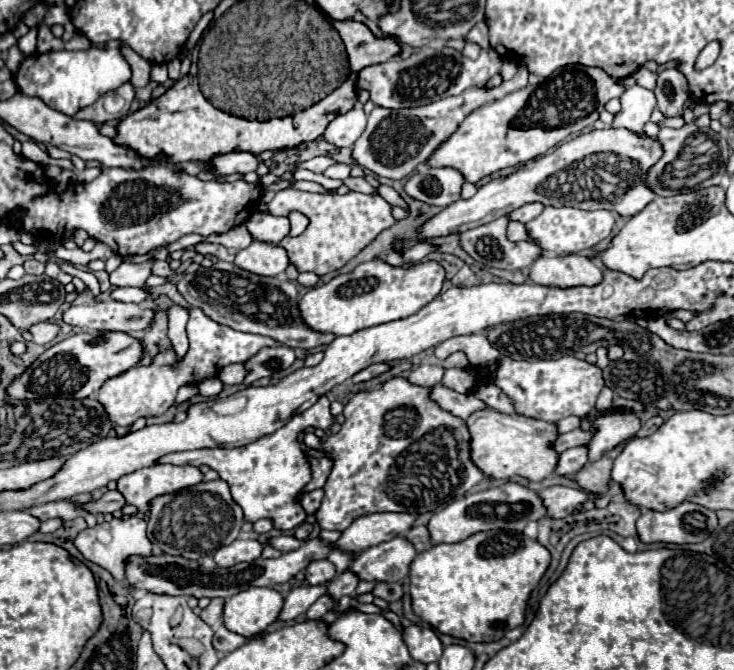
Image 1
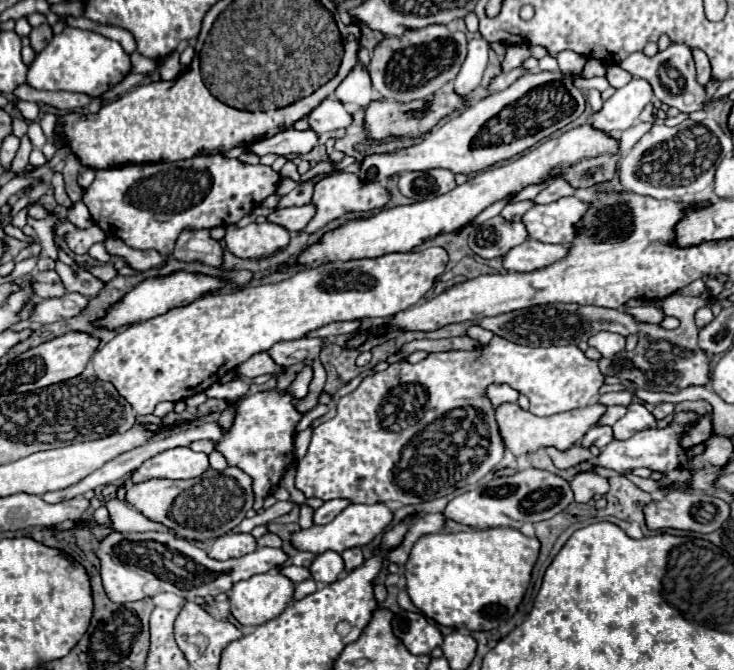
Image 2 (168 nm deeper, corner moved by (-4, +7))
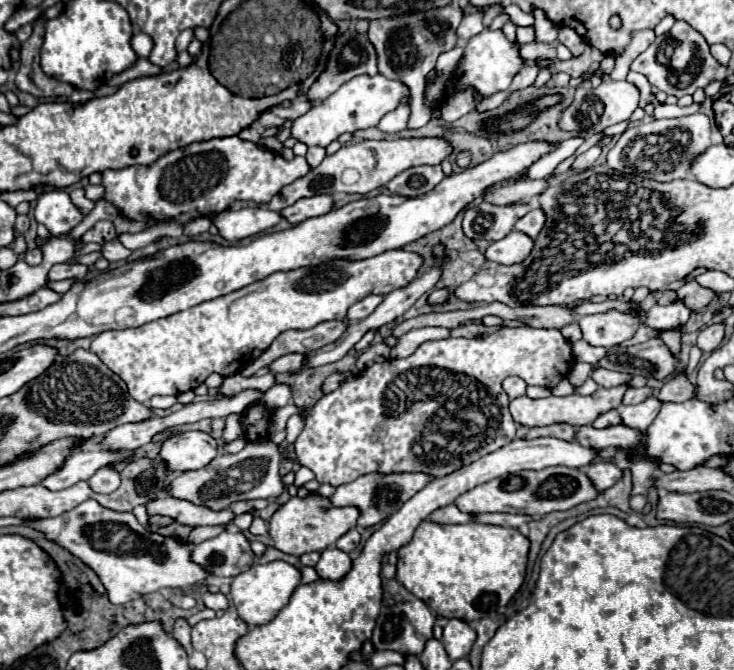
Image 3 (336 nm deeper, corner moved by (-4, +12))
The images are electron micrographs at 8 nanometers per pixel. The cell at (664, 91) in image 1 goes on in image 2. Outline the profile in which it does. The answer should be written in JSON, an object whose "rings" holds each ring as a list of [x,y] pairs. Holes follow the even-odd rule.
{"rings":[[[671,43],[665,51],[659,51],[653,57],[647,57],[641,51],[639,53],[631,53],[625,61],[621,61],[621,67],[625,71],[629,71],[633,77],[641,77],[641,79],[649,81],[649,85],[653,87],[655,97],[661,103],[665,103],[669,107],[677,107],[683,113],[705,109],[707,93],[705,93],[705,87],[697,81],[693,49],[689,45],[685,45],[685,43]]]}

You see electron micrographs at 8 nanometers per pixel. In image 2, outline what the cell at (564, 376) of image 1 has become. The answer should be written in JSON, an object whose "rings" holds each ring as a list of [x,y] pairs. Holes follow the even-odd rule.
{"rings":[[[493,337],[489,341],[489,345],[473,349],[473,351],[439,351],[439,353],[429,353],[423,361],[411,365],[407,361],[399,361],[399,363],[391,363],[389,369],[381,371],[381,373],[373,373],[369,377],[365,377],[361,381],[361,385],[351,391],[349,395],[341,397],[337,403],[337,413],[331,419],[321,421],[319,425],[315,425],[313,429],[313,437],[307,449],[307,455],[299,461],[299,469],[297,469],[297,477],[295,477],[295,487],[305,493],[305,497],[319,497],[323,501],[329,499],[337,499],[337,497],[345,497],[351,503],[387,503],[387,501],[395,501],[401,505],[417,505],[423,501],[431,501],[431,499],[439,499],[439,497],[457,497],[465,491],[469,491],[471,487],[477,487],[479,479],[485,477],[487,473],[491,473],[503,459],[505,455],[505,443],[499,437],[497,431],[497,421],[495,421],[495,407],[491,405],[491,401],[485,397],[485,389],[491,383],[507,383],[513,389],[517,389],[519,393],[527,395],[531,401],[529,411],[531,413],[539,413],[539,415],[553,415],[553,413],[561,413],[561,411],[571,411],[577,407],[585,407],[589,403],[595,401],[599,387],[603,385],[601,379],[601,371],[597,367],[597,361],[591,361],[583,355],[583,351],[577,345],[551,345],[551,347],[529,347],[529,345],[517,345],[509,339],[503,337]]]}

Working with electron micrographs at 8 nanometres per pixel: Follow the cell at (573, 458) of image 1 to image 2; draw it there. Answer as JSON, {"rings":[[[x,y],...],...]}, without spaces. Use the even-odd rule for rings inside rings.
{"rings":[[[597,425],[597,427],[591,427],[587,431],[581,445],[583,447],[599,447],[599,449],[603,449],[611,441],[613,441],[613,429],[609,425]]]}

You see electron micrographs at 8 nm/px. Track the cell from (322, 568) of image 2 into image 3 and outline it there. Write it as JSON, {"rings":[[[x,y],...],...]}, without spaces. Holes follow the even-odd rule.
{"rings":[[[325,548],[321,552],[319,562],[315,564],[315,570],[325,580],[339,580],[345,576],[351,568],[351,556],[339,548]]]}

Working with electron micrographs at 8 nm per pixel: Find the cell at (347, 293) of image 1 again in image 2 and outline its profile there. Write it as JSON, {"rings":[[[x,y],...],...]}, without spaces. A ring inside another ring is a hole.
{"rings":[[[429,247],[423,251],[389,253],[375,259],[333,261],[299,271],[279,283],[253,285],[249,289],[235,289],[219,295],[209,295],[187,307],[171,309],[161,317],[141,321],[137,325],[127,327],[123,333],[117,333],[115,339],[111,339],[95,351],[93,369],[99,379],[111,381],[115,385],[119,395],[133,405],[135,413],[149,415],[161,401],[177,403],[181,399],[205,391],[223,375],[233,371],[237,365],[245,363],[251,355],[269,351],[279,341],[307,337],[307,333],[333,321],[389,317],[413,307],[433,287],[437,275],[445,271],[445,265],[447,251],[443,247]]]}

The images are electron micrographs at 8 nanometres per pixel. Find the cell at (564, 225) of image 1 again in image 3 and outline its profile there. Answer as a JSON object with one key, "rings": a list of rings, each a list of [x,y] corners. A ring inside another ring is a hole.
{"rings":[[[537,206],[537,208],[533,208],[533,210],[529,210],[521,220],[517,220],[517,224],[515,224],[515,230],[519,230],[519,232],[525,232],[527,236],[531,236],[533,240],[539,236],[539,232],[543,230],[543,226],[545,226],[545,222],[547,222],[547,216],[545,216],[545,212]]]}

